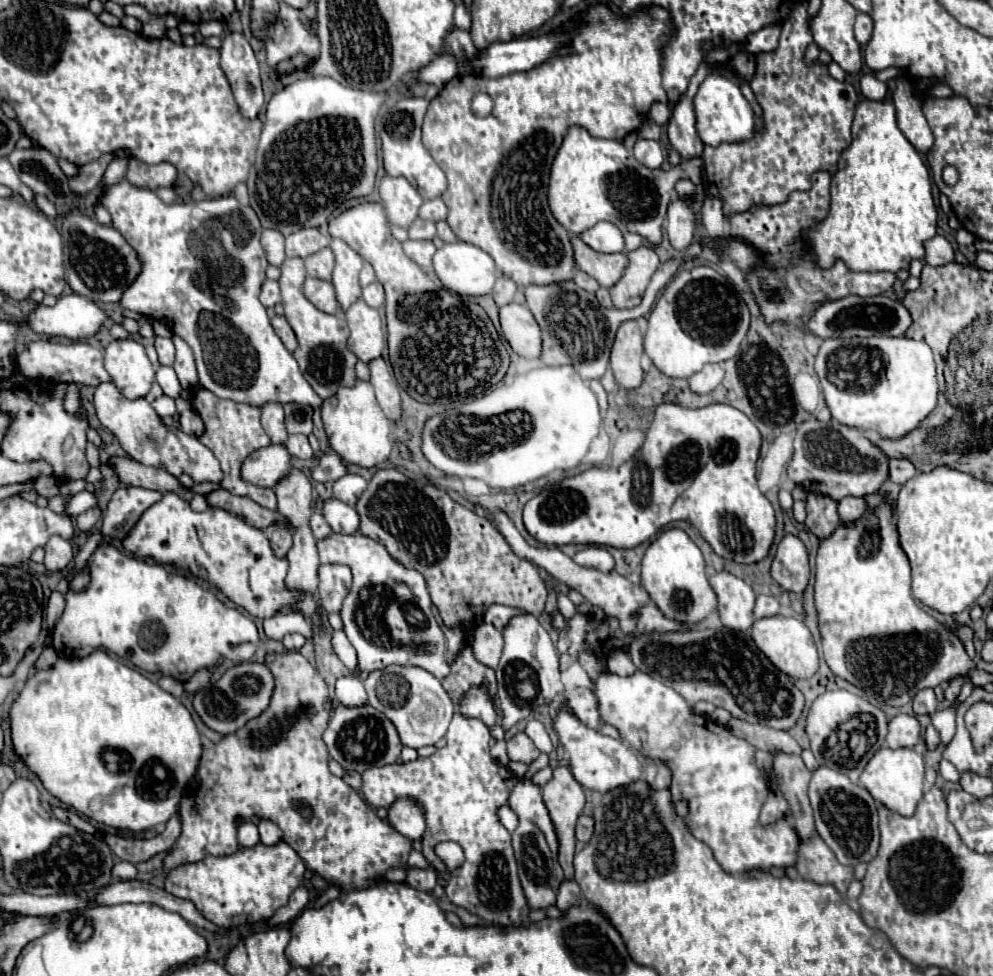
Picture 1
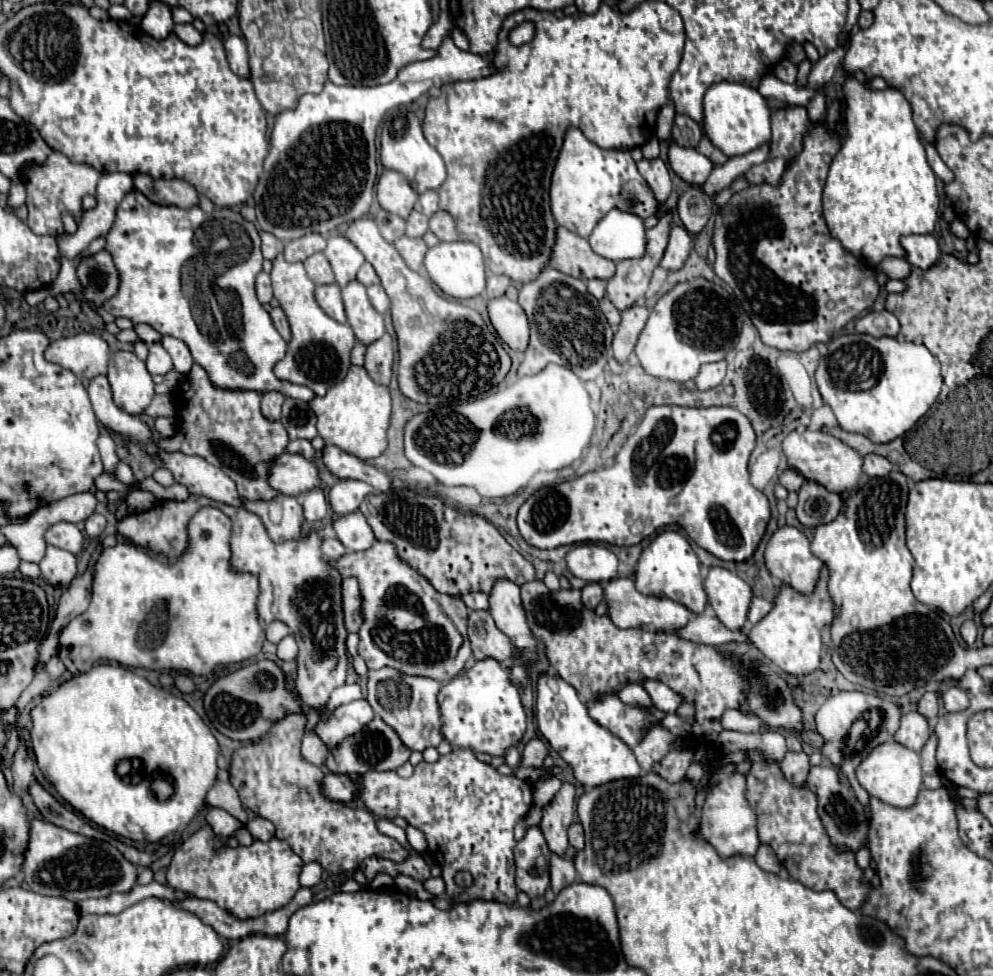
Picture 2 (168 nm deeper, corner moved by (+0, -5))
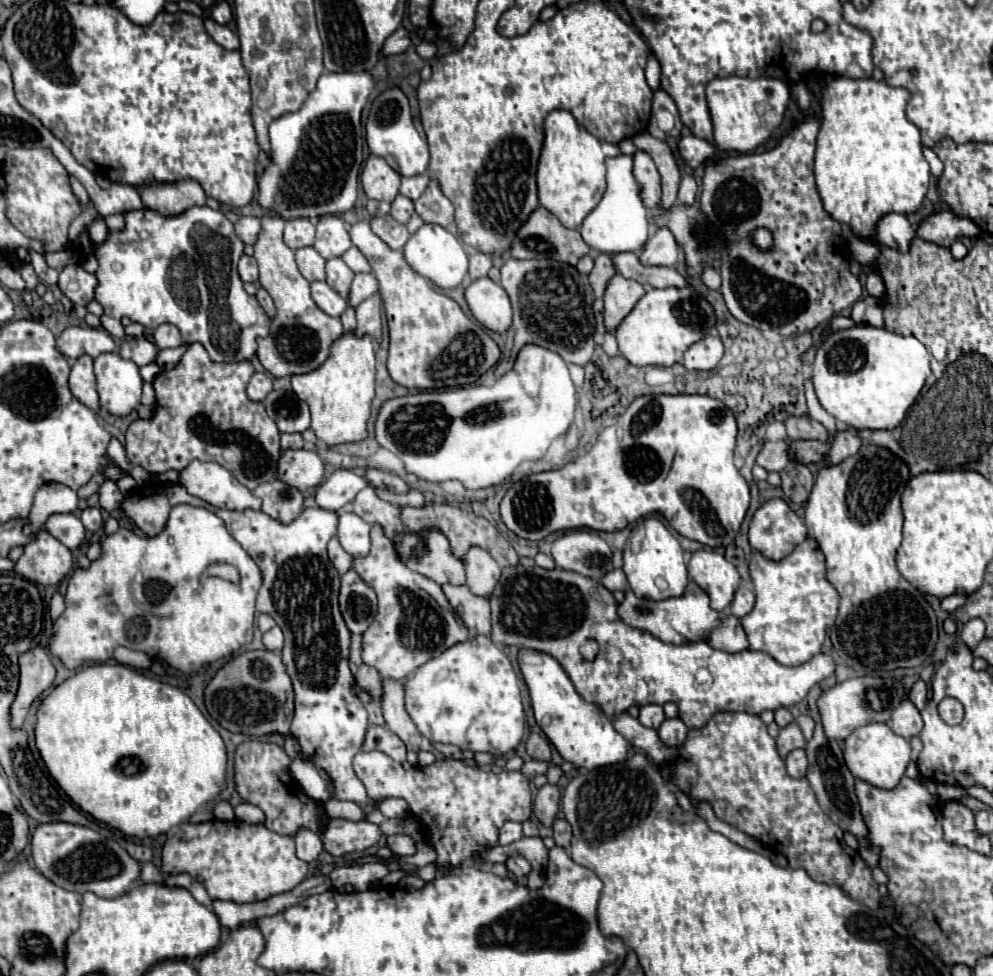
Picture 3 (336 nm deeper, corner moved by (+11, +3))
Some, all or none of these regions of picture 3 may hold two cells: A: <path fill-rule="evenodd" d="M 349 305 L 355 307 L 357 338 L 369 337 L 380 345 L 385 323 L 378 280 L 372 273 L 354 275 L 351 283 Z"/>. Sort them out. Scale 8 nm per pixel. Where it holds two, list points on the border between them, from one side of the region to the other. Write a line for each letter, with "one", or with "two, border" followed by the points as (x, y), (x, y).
A: two, border (378, 293), (376, 292), (370, 297), (366, 297), (354, 306)

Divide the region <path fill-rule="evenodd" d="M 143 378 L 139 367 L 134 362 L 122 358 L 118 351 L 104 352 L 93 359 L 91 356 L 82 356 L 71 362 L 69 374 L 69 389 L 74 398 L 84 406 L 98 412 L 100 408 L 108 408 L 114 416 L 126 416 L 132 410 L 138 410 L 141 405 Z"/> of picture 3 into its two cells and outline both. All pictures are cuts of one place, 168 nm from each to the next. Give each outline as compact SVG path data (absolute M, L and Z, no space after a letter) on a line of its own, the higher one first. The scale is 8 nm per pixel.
M118 351L104 352L93 359L94 375L97 381L97 391L99 395L102 410L108 408L110 414L114 416L126 416L132 410L138 410L141 405L141 392L143 387L143 378L139 367L134 362L122 358Z
M86 355L71 362L69 389L72 396L84 406L98 412L101 405L93 365L93 358Z

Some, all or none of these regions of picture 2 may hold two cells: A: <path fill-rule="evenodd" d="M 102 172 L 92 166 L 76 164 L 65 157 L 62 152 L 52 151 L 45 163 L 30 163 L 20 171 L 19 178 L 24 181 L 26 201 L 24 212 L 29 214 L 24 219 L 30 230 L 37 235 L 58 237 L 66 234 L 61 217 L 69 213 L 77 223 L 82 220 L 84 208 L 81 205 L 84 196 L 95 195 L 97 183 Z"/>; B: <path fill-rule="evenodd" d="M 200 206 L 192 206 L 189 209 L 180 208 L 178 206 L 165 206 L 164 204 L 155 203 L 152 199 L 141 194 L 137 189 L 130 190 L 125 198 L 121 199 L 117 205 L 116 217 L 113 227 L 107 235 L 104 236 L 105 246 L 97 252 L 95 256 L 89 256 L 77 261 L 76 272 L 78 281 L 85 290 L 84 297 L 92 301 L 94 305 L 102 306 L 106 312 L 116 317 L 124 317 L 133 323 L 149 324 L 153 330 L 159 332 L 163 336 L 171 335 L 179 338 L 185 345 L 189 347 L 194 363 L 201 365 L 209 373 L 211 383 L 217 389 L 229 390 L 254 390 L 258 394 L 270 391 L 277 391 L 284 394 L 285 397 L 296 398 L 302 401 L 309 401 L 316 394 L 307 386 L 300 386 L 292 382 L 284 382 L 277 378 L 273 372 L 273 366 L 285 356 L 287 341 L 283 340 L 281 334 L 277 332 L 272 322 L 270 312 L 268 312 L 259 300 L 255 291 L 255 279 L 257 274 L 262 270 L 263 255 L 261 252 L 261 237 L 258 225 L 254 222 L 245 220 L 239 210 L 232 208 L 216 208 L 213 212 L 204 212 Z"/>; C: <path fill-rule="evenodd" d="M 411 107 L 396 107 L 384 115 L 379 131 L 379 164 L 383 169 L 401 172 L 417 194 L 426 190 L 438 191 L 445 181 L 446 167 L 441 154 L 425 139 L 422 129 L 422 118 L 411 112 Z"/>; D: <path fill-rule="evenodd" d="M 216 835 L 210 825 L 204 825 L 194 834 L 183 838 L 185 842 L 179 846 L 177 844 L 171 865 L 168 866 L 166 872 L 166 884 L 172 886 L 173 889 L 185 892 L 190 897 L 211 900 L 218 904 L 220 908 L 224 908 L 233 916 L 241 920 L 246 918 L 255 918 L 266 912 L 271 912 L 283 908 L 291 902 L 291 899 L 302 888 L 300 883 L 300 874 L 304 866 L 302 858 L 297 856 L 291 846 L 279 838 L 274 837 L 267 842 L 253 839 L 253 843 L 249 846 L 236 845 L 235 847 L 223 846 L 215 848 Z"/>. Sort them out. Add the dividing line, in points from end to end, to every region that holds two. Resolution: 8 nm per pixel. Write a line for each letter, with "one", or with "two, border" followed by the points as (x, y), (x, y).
A: one
B: two, border (103, 249), (111, 256), (119, 276), (116, 292), (103, 305)
C: one
D: one

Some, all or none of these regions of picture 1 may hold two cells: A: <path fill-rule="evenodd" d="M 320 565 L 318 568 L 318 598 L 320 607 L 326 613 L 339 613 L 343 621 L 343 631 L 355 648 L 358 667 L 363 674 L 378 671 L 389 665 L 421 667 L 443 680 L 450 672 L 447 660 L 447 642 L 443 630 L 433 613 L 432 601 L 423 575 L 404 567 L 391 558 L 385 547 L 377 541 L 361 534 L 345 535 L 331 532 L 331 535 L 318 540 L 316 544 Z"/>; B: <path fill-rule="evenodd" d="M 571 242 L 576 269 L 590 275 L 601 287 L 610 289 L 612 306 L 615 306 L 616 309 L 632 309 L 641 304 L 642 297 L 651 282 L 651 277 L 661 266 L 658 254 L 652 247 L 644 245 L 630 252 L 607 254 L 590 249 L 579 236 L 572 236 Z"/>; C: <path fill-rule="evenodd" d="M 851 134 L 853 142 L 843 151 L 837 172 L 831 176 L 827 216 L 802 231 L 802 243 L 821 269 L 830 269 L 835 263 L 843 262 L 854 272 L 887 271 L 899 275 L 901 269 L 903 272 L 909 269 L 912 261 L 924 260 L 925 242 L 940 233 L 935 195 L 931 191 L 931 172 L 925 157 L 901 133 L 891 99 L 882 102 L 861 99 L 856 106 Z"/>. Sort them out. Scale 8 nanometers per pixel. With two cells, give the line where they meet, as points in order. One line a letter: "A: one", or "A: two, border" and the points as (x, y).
A: two, border (320, 564), (342, 563), (350, 570), (350, 586), (339, 612)
B: two, border (627, 252), (628, 264), (624, 268), (622, 275), (610, 288)
C: one

